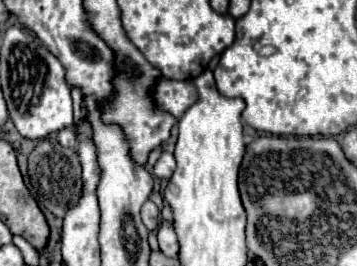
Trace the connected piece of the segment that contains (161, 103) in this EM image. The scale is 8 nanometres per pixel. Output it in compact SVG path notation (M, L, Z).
M158 77L150 89L150 97L158 109L178 119L190 105L194 105L194 101L198 101L198 89L194 89L192 81L170 81Z

